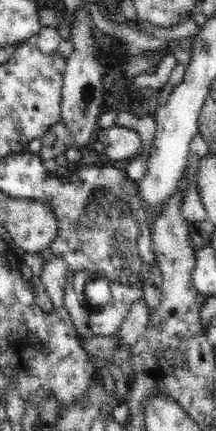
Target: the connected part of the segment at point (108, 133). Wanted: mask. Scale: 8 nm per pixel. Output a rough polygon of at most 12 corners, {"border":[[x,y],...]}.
{"border":[[116,124],[99,127],[97,140],[112,161],[141,152],[141,137]]}

